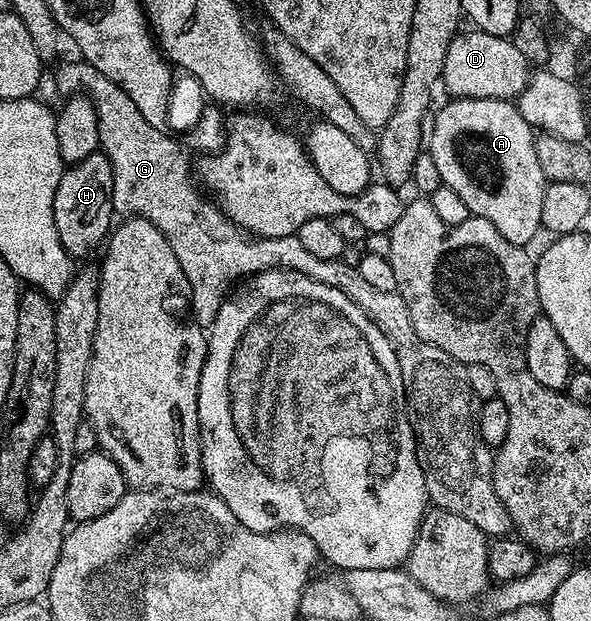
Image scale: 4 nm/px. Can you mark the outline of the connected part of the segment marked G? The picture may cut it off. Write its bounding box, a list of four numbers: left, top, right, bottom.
[57,62,511,537]

